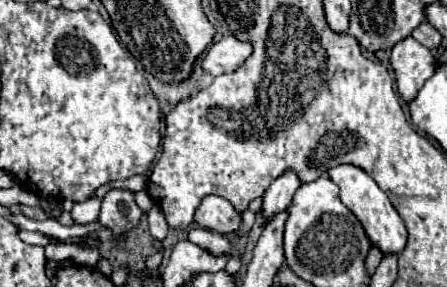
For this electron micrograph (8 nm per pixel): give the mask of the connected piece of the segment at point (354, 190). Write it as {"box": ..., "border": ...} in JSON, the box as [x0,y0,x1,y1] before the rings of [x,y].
{"box":[328,164,408,254],"border":[[[352,164],[336,166],[328,172],[328,176],[340,186],[342,204],[360,220],[360,224],[366,230],[366,236],[370,238],[370,244],[376,246],[382,254],[400,254],[406,248],[408,240],[406,226],[392,202],[388,200],[388,196],[378,188],[378,184],[362,168],[356,168]]]}

